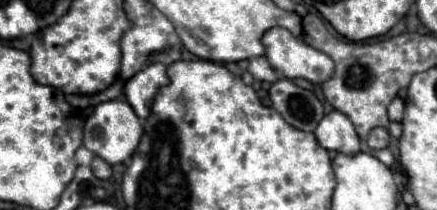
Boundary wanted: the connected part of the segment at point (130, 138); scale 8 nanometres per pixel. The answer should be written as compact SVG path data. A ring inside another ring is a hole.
M124 100L100 102L84 124L84 146L92 150L96 156L104 158L108 164L120 164L130 160L132 152L136 150L136 144L140 142L140 136L142 136L142 124L138 116L132 112L132 106Z

